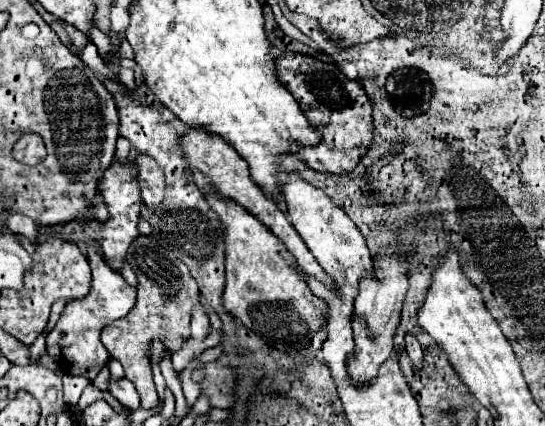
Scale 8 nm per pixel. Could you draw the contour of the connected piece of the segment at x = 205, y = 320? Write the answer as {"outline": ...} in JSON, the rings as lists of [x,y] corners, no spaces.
{"outline":[[[197,303],[193,307],[193,319],[191,319],[191,339],[183,345],[181,351],[173,353],[173,367],[175,371],[183,371],[191,359],[199,357],[205,349],[209,347],[215,347],[221,343],[221,337],[223,337],[223,331],[219,329],[213,329],[211,323],[209,323],[209,315],[203,307],[203,303]]]}

